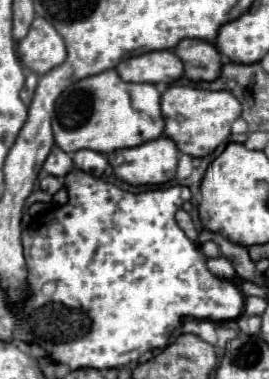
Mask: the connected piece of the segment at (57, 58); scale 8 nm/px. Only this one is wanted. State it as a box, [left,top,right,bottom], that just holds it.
[18,17,66,75]

